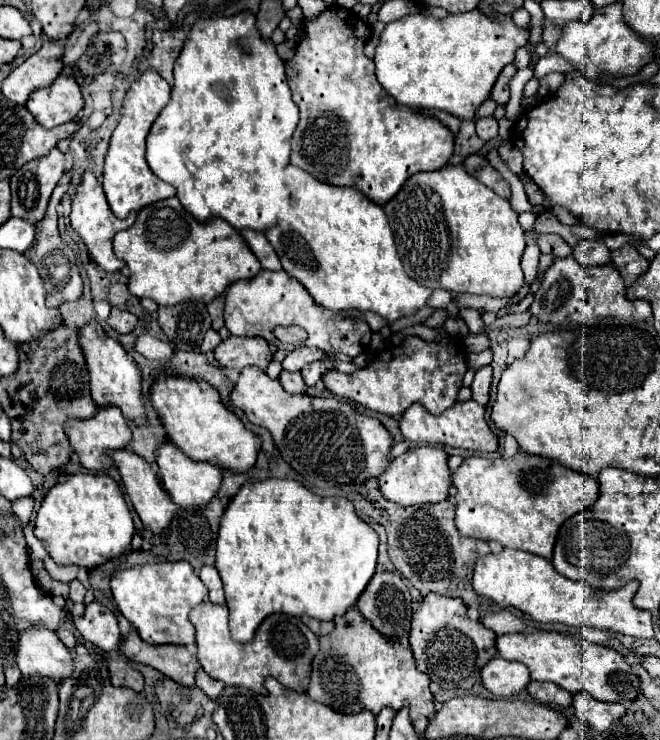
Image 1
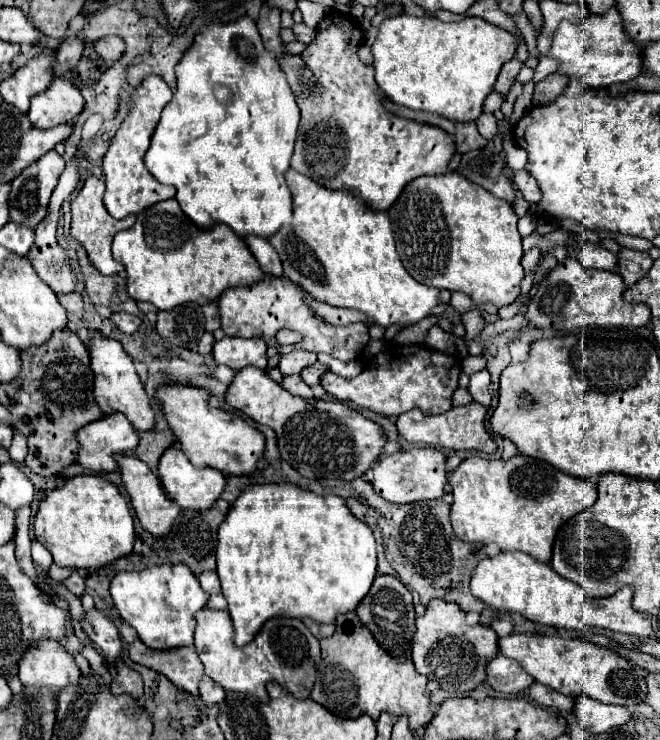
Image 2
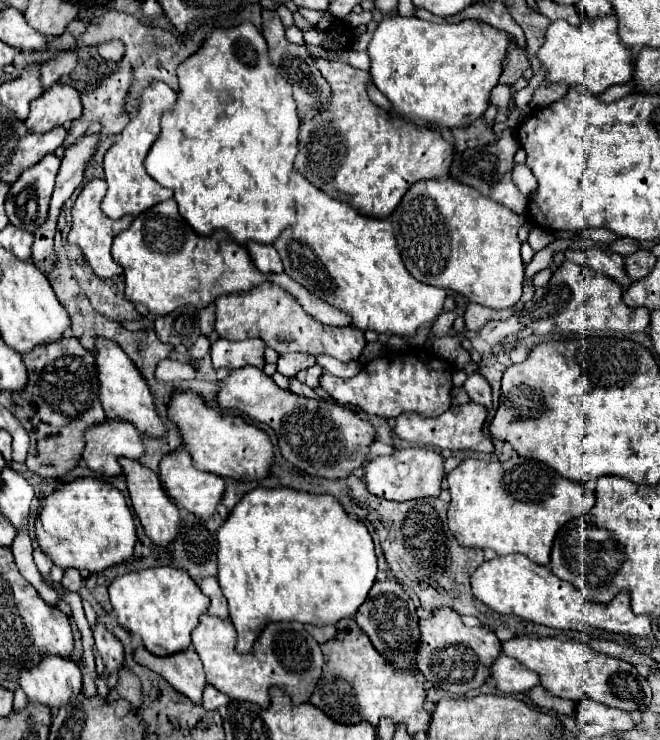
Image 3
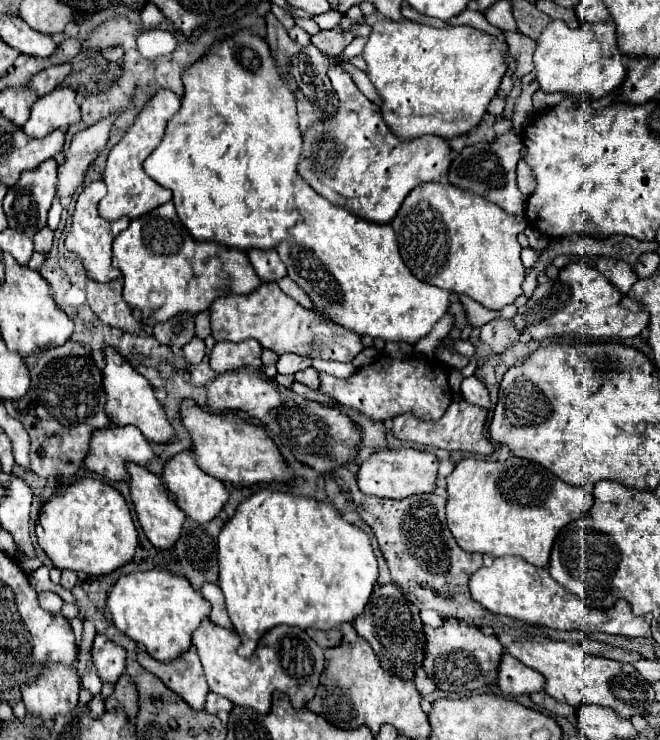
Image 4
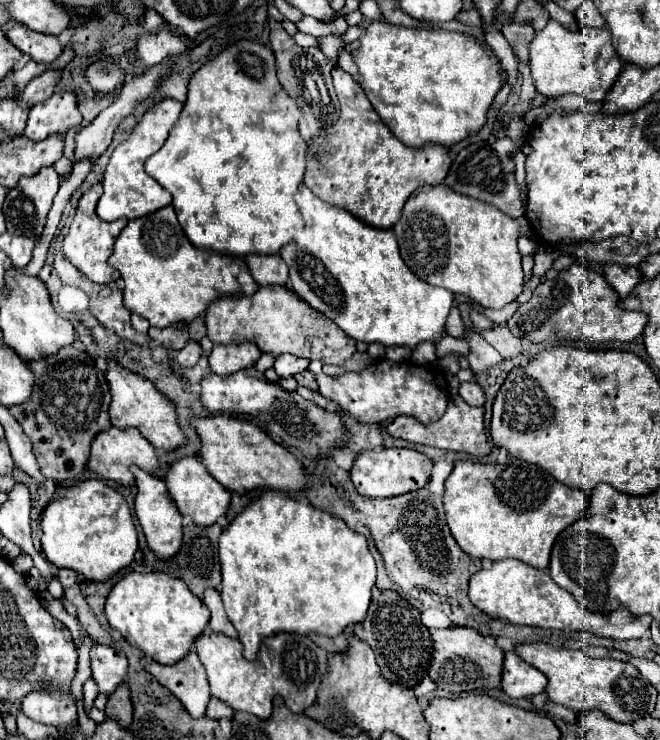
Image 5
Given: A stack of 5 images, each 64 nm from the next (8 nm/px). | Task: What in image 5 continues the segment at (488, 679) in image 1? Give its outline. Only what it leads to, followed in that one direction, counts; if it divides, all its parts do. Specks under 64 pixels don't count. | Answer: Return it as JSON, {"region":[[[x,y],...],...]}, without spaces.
{"region":[[[514,652],[504,654],[502,666],[502,690],[510,698],[530,698],[534,694],[544,692],[546,676],[520,660]]]}

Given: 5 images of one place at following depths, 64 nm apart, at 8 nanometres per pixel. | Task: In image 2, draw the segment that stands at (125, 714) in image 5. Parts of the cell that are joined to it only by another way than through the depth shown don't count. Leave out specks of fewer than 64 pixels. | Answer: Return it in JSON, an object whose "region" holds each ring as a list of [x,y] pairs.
{"region":[[[122,658],[116,660],[114,668],[116,668],[116,678],[112,680],[112,686],[110,686],[112,692],[114,694],[126,692],[126,694],[132,694],[134,698],[140,698],[142,696],[142,676],[138,672],[134,672],[132,668],[128,668],[122,662]]]}

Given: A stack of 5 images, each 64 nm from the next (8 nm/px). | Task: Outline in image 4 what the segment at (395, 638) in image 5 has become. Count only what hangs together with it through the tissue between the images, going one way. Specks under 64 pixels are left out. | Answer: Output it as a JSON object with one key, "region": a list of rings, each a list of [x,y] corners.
{"region":[[[396,584],[376,586],[364,612],[354,620],[356,632],[368,640],[372,650],[382,662],[382,668],[400,678],[414,678],[414,672],[424,660],[424,632],[418,616],[418,608],[406,598],[406,594]]]}

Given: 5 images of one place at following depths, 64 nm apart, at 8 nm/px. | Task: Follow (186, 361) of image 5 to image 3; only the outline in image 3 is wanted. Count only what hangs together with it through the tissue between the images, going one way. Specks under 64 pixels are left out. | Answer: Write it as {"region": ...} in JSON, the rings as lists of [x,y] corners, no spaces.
{"region":[[[200,336],[198,340],[196,340],[196,344],[192,346],[192,350],[190,350],[190,354],[192,354],[192,358],[196,358],[196,360],[200,360],[206,352],[210,350],[210,340],[206,338],[206,336]]]}

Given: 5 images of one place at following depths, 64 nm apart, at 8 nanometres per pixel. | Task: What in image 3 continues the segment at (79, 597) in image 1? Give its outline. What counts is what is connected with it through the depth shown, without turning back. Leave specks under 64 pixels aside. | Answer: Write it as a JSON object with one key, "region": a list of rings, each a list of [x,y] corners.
{"region":[[[66,570],[64,578],[62,578],[62,584],[64,584],[66,590],[78,592],[78,590],[84,586],[84,580],[82,580],[82,576],[80,576],[78,570]]]}

